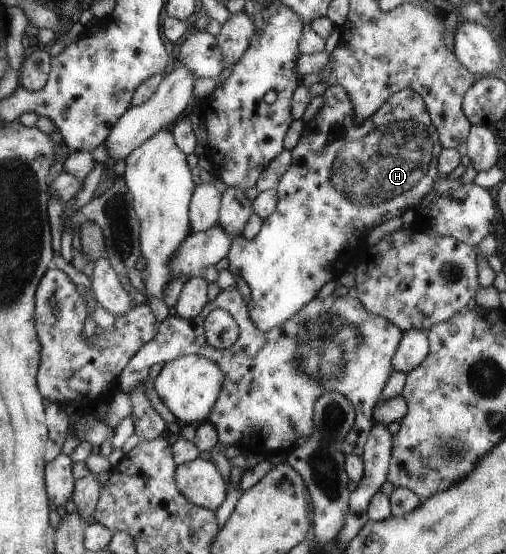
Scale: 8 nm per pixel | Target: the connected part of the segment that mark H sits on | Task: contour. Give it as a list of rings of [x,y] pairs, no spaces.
[[[330,85],[326,87],[323,94],[323,106],[309,120],[303,123],[300,137],[296,145],[291,149],[291,159],[289,167],[280,177],[278,184],[275,186],[277,201],[274,210],[262,219],[262,226],[258,234],[252,240],[246,240],[244,237],[237,235],[231,238],[230,250],[227,253],[229,261],[228,272],[237,273],[248,286],[251,292],[250,301],[247,302],[247,309],[251,317],[251,321],[255,323],[255,327],[261,331],[274,329],[280,326],[290,317],[295,316],[304,305],[307,305],[316,297],[319,288],[328,281],[333,281],[336,276],[348,273],[356,262],[358,252],[358,244],[381,222],[386,222],[394,216],[401,216],[406,210],[414,210],[418,208],[421,198],[427,195],[432,187],[441,178],[438,169],[438,154],[442,152],[442,146],[439,144],[439,134],[435,129],[434,123],[431,121],[430,115],[427,113],[427,107],[423,98],[409,88],[403,88],[391,94],[370,117],[366,117],[363,121],[357,121],[355,118],[355,109],[352,106],[350,95],[340,85]]]

